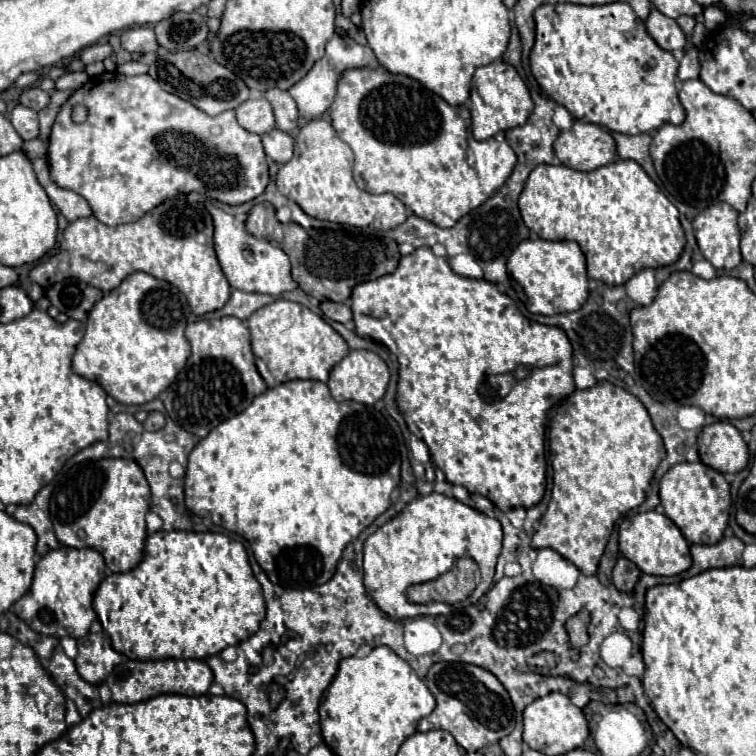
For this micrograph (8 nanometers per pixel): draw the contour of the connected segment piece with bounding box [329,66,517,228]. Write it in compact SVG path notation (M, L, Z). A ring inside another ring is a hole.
M359 68L359 70L347 70L343 72L341 80L339 80L339 90L337 90L337 98L329 110L331 114L331 122L333 128L337 130L339 138L343 142L347 142L355 154L355 166L353 166L353 178L357 182L357 186L369 194L383 194L383 192L391 192L393 196L397 196L407 208L411 208L419 218L425 218L441 228L451 228L455 226L455 222L465 216L467 212L479 208L487 198L491 198L503 184L505 180L511 176L513 166L517 162L517 156L513 152L513 148L503 140L503 138L487 138L487 140L475 140L471 134L471 114L467 106L449 106L441 96L433 94L431 90L427 90L425 86L421 86L417 80L407 78L403 74L391 74L385 68L377 68L377 70L367 70L367 68Z

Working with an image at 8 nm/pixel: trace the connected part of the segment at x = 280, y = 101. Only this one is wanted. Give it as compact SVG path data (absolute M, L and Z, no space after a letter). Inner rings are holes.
M271 88L263 96L273 106L275 120L277 120L277 128L283 130L283 132L293 132L299 126L299 114L297 114L297 104L289 96L289 92L279 90L279 88Z

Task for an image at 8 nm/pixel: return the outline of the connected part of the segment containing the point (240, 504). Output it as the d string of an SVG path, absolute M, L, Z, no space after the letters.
M291 380L277 388L265 390L249 404L249 408L221 422L203 440L199 440L199 444L189 454L189 464L187 464L187 474L185 474L185 504L193 514L201 518L209 516L215 524L223 526L225 530L241 534L249 542L259 566L265 570L265 574L269 576L273 584L283 586L283 588L313 588L313 586L321 586L327 580L331 580L345 546L353 538L357 538L379 514L383 514L391 506L391 492L397 488L401 480L399 470L401 470L401 458L395 448L395 434L381 412L377 412L373 406L365 406L359 402L339 402L337 404L333 396L329 394L327 384L323 382Z

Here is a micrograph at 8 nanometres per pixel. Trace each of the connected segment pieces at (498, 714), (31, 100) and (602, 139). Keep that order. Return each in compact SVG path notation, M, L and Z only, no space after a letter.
M435 662L425 676L425 684L437 700L435 710L420 720L419 732L433 729L447 730L457 744L467 752L481 750L499 742L515 728L515 710L503 684L487 670L463 662Z
M27 88L23 90L19 102L35 112L41 112L43 108L49 106L49 100L51 100L51 92L43 92L41 88Z
M575 120L575 124L561 132L553 144L561 164L573 170L595 170L611 164L617 158L617 146L609 130Z

